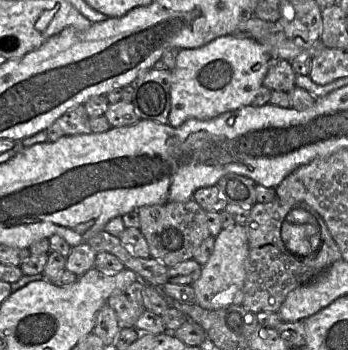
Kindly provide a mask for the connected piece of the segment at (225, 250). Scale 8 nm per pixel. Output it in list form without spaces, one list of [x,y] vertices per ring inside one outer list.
[[[235,224],[233,227],[222,229],[215,236],[213,252],[207,263],[202,266],[200,277],[192,284],[195,303],[208,310],[242,305],[248,251],[248,237],[243,225]]]

